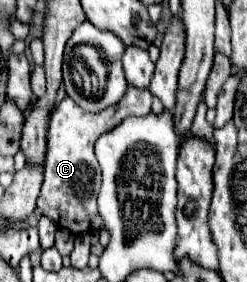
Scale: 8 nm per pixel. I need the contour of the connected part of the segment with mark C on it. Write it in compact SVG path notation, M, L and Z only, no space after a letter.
M129 86L123 100L101 110L87 112L65 96L51 112L49 134L47 134L47 156L45 156L45 178L37 198L37 208L41 216L47 216L57 226L83 234L101 228L101 216L97 212L97 192L99 192L99 162L95 158L95 140L101 132L111 130L127 116L145 116L151 112L151 92L149 88Z

